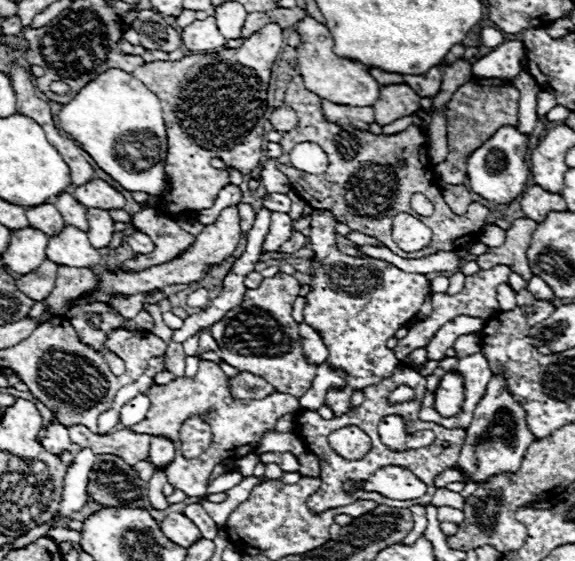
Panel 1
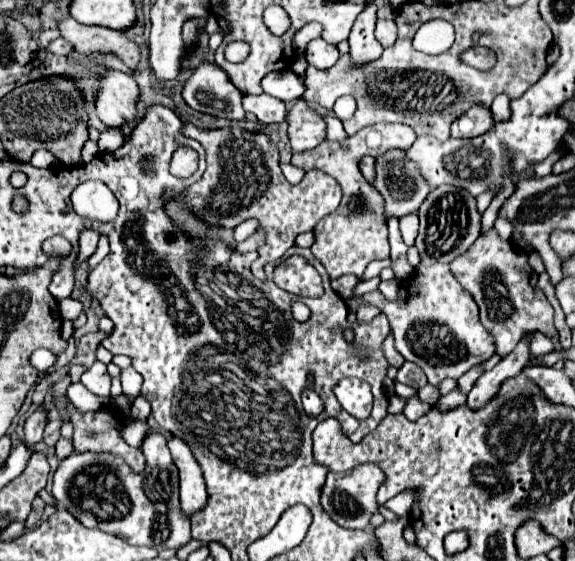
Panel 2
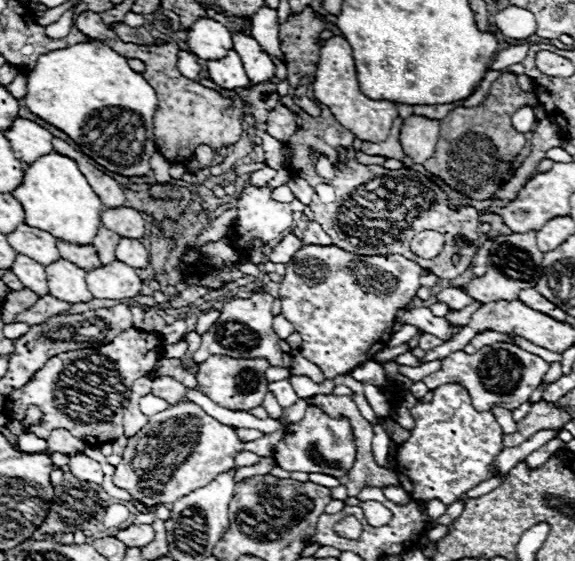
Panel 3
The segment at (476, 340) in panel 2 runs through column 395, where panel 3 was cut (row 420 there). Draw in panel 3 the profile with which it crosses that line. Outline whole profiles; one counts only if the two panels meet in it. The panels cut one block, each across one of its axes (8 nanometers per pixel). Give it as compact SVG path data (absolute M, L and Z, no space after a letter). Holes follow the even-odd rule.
M308 406L300 422L288 428L288 434L280 440L274 452L274 460L288 472L322 472L334 478L348 474L356 458L354 432L348 420L334 420L326 416L318 406Z

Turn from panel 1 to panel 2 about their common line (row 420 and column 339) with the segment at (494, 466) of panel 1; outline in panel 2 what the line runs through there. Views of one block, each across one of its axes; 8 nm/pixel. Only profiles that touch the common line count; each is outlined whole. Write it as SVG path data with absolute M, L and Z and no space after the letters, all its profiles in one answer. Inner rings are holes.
M362 464L346 472L328 472L328 478L320 496L324 512L342 528L350 528L350 530L366 528L370 522L370 516L378 512L376 490L380 488L382 480L384 480L382 470L376 464Z

